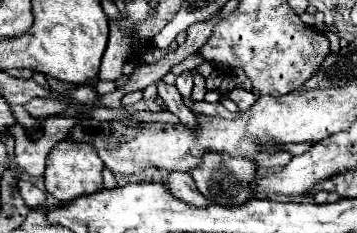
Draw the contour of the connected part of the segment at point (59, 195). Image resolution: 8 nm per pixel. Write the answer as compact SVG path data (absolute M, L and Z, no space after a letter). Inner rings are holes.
M61 140L53 146L53 150L47 156L47 168L45 168L45 186L47 192L53 194L59 202L69 202L85 194L93 194L103 188L103 162L97 156L97 150L91 144L85 142L71 142Z

